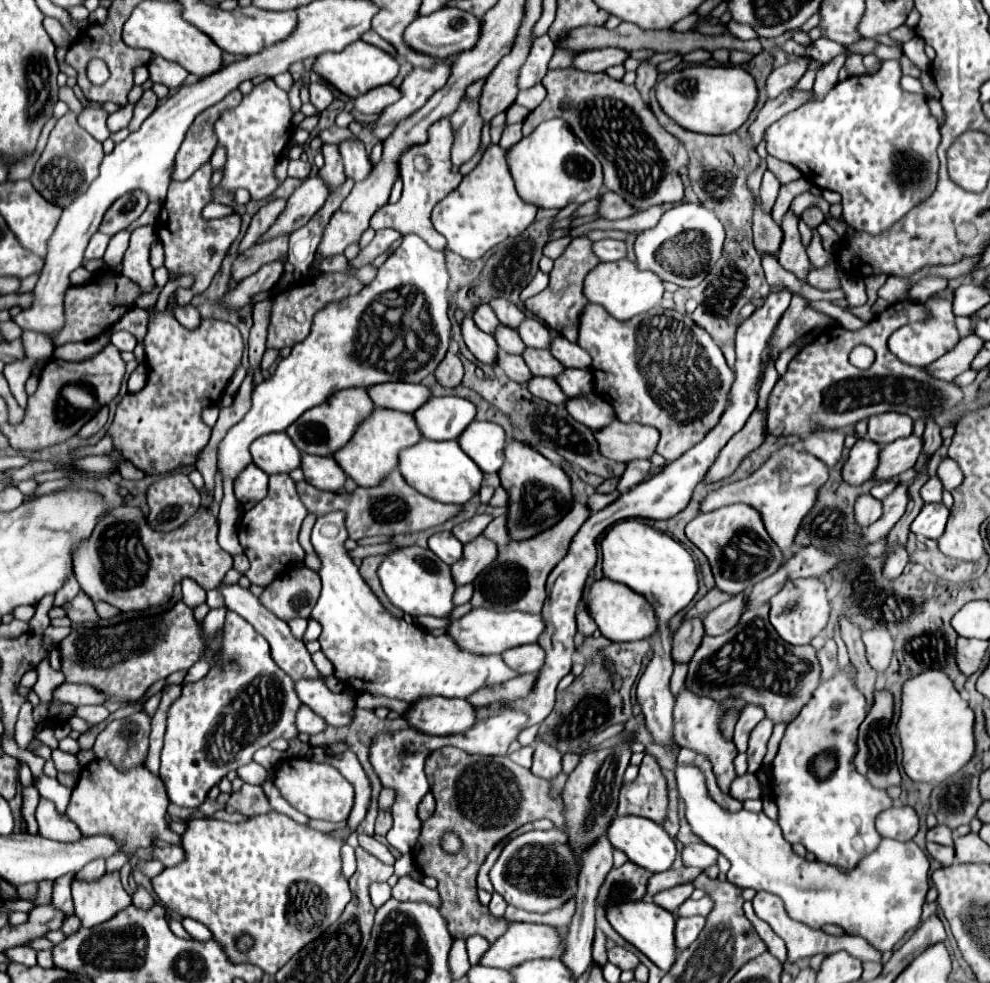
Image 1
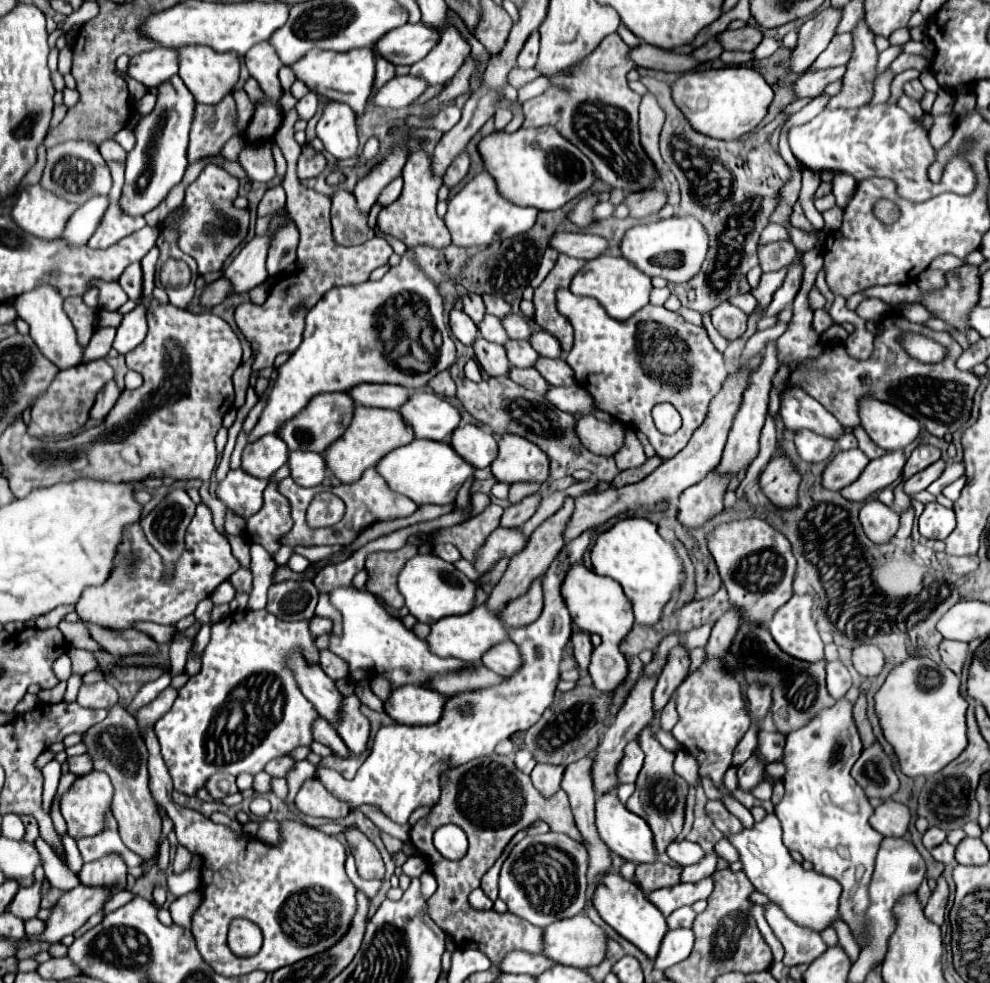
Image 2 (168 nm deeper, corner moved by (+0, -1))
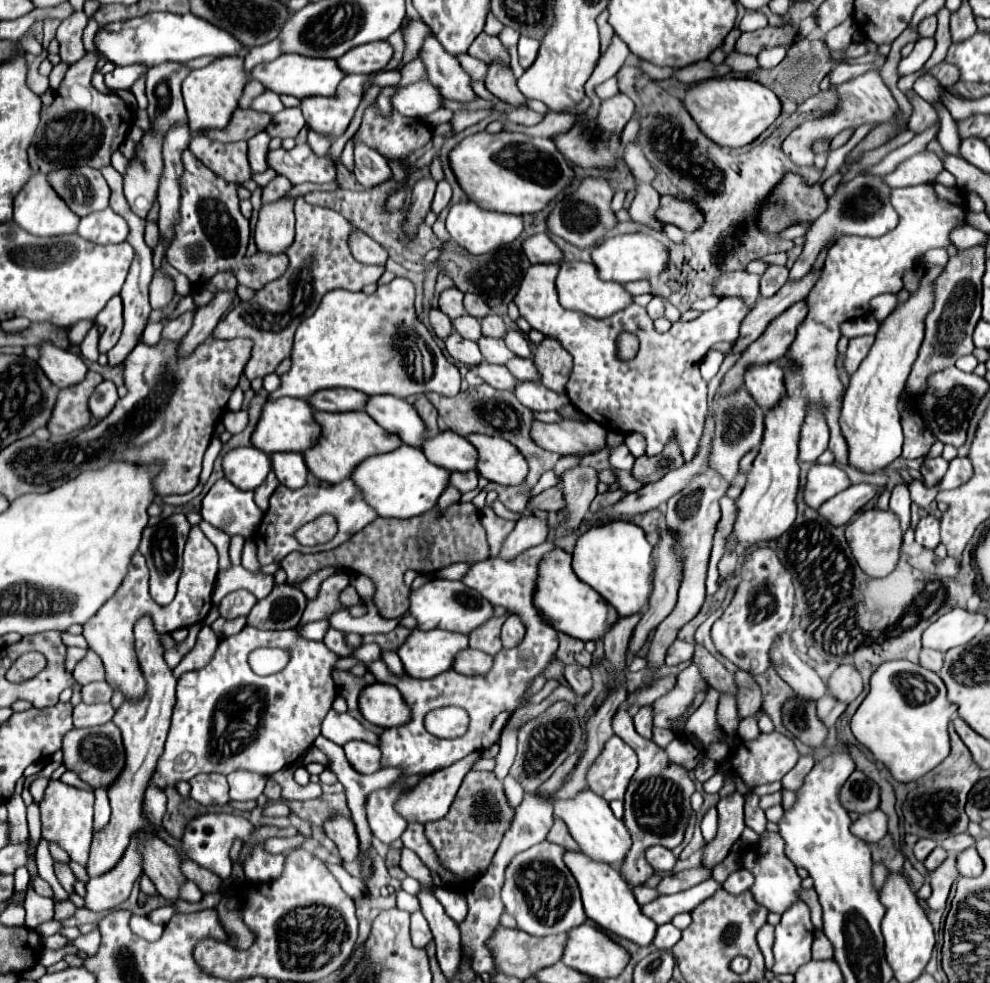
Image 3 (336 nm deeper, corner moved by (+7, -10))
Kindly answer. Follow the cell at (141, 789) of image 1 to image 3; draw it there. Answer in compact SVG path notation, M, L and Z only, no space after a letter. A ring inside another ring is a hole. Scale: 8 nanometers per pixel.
M50 780L46 794L40 802L42 812L42 838L48 842L58 842L72 860L86 866L90 842L92 842L92 806L94 806L94 790L74 788L60 780Z

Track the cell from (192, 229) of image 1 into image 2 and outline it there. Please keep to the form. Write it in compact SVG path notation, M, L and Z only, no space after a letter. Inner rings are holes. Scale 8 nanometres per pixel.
M207 165L185 191L185 217L179 223L179 247L199 265L199 275L219 271L249 231L249 211L237 209L233 201L239 193L239 179L217 165Z

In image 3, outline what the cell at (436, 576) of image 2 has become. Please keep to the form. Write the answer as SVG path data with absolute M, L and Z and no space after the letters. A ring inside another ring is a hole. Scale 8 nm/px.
M440 578L428 580L424 586L410 590L408 600L410 600L408 612L410 612L410 616L416 618L420 630L444 628L444 630L468 634L470 630L474 630L474 626L480 626L482 622L486 622L486 618L490 618L494 614L492 604L486 602L486 598L482 598L476 590L470 590L462 582L440 580Z

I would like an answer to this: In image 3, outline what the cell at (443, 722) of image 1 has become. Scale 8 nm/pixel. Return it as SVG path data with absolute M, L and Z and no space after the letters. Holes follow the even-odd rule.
M392 684L368 686L360 698L360 712L362 716L382 728L404 726L412 718L412 710L402 698L400 690Z

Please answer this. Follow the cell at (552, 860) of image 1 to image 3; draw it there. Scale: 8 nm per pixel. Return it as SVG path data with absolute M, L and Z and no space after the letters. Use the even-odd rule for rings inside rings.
M544 840L516 854L506 868L506 880L502 886L504 910L514 916L520 930L532 936L562 934L586 922L578 882L564 864L564 852L562 846Z

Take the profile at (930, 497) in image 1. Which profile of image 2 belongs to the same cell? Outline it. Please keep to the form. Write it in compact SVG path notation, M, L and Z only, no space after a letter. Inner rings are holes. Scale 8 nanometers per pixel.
M959 461L959 463L949 463L947 469L945 469L945 473L943 473L935 483L931 483L931 485L927 487L927 491L933 493L933 495L939 495L949 483L957 481L957 479L963 477L963 475L965 475L965 463L963 463L963 461Z

